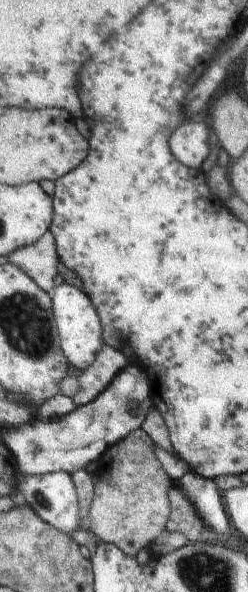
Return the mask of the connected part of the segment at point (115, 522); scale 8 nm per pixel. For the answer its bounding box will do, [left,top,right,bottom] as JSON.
[90,430,172,557]

